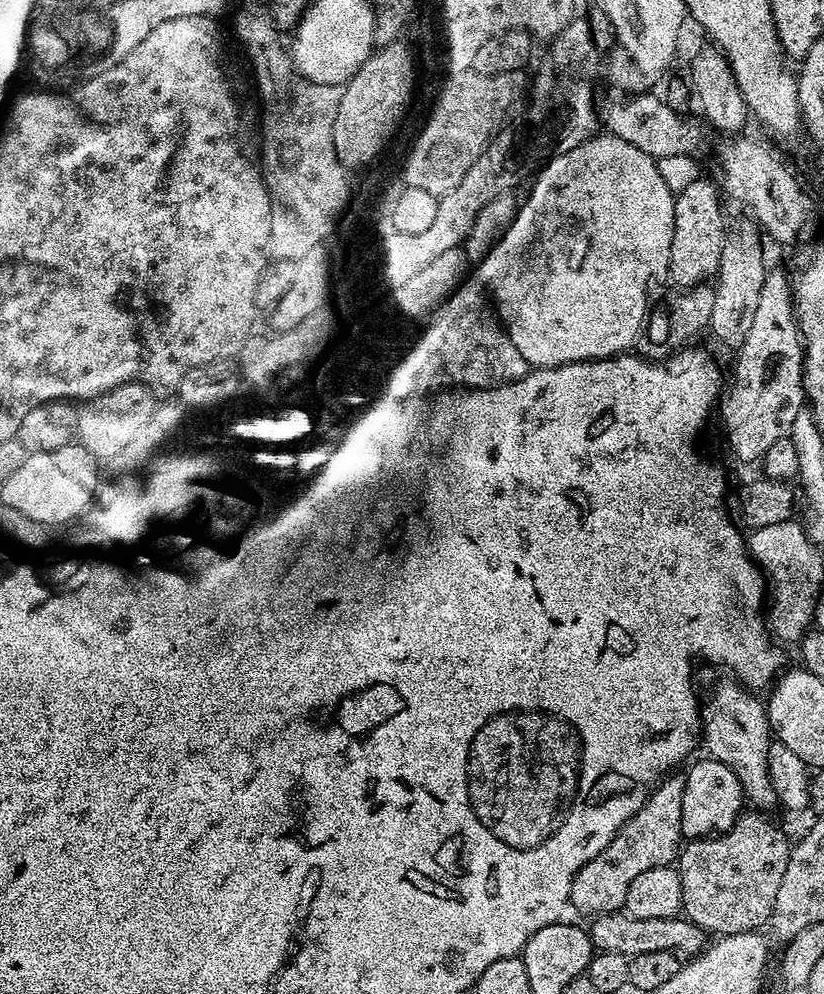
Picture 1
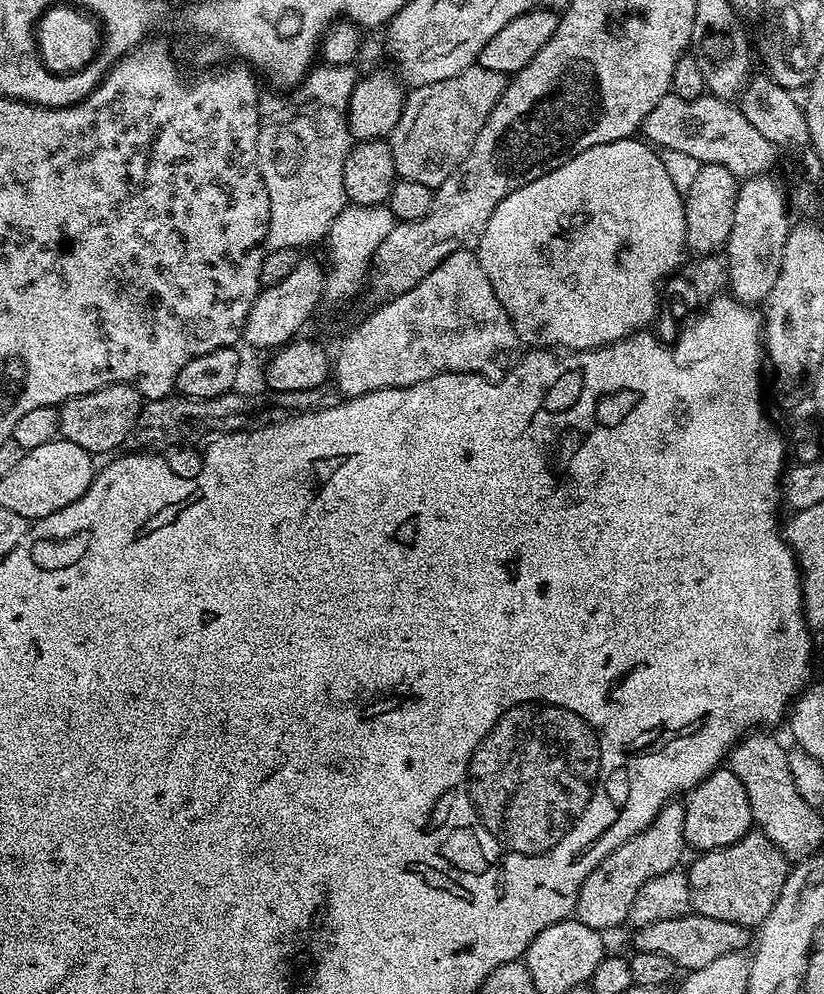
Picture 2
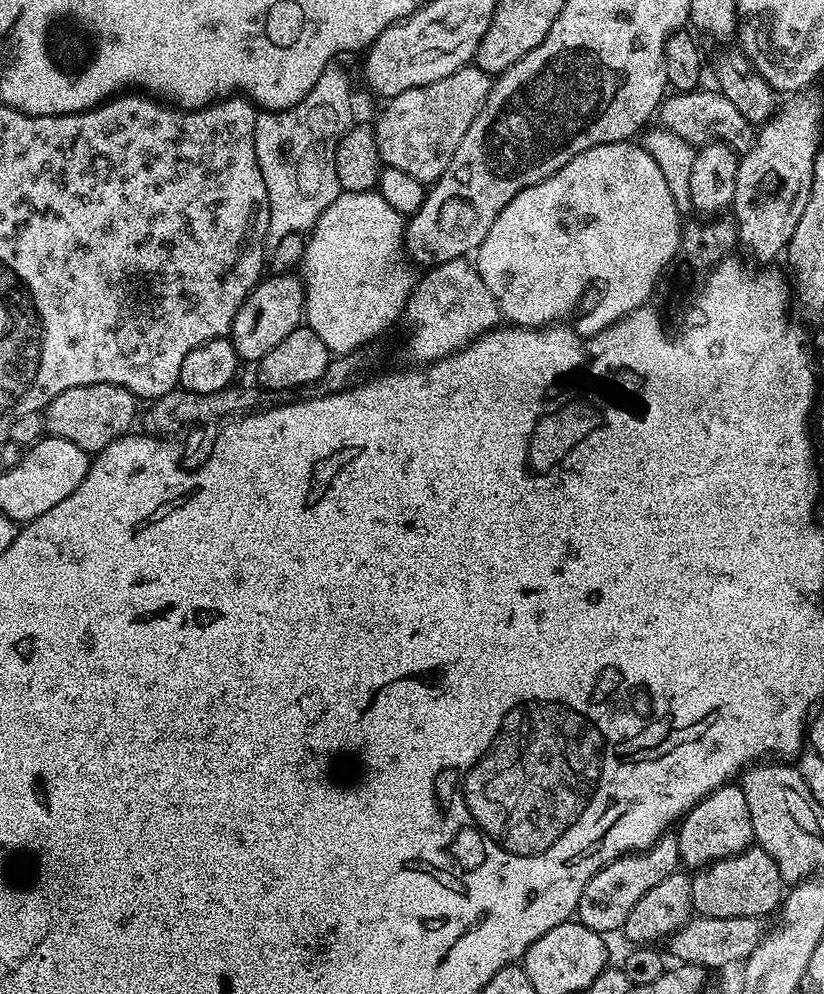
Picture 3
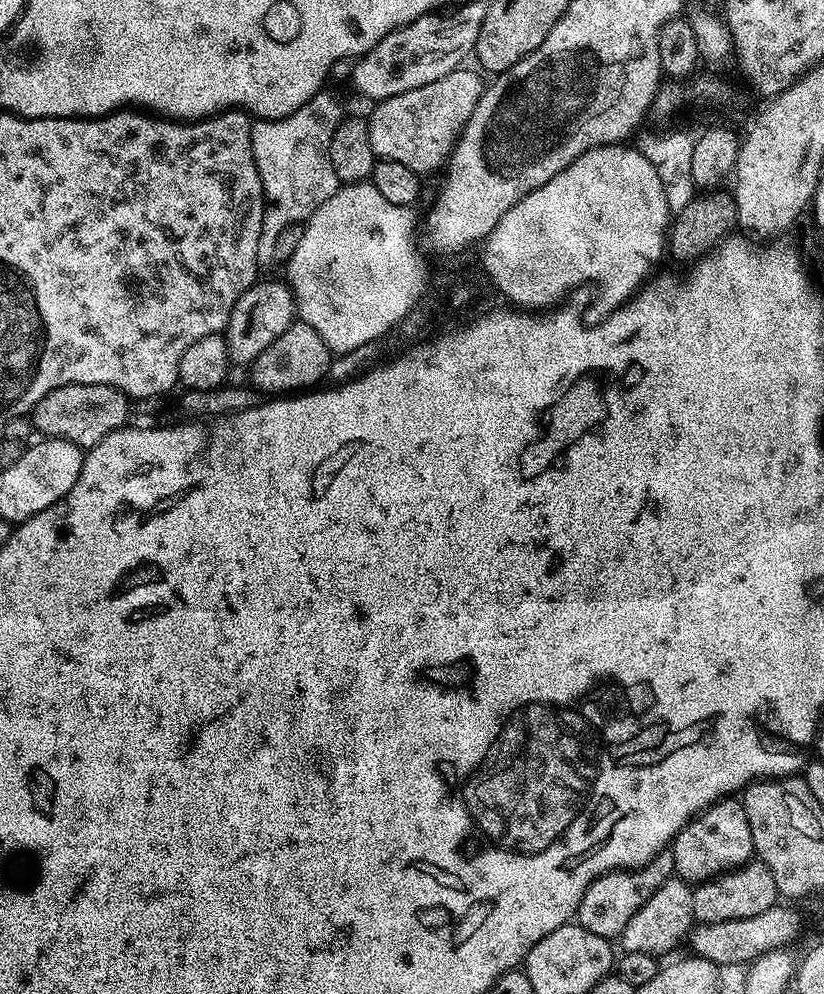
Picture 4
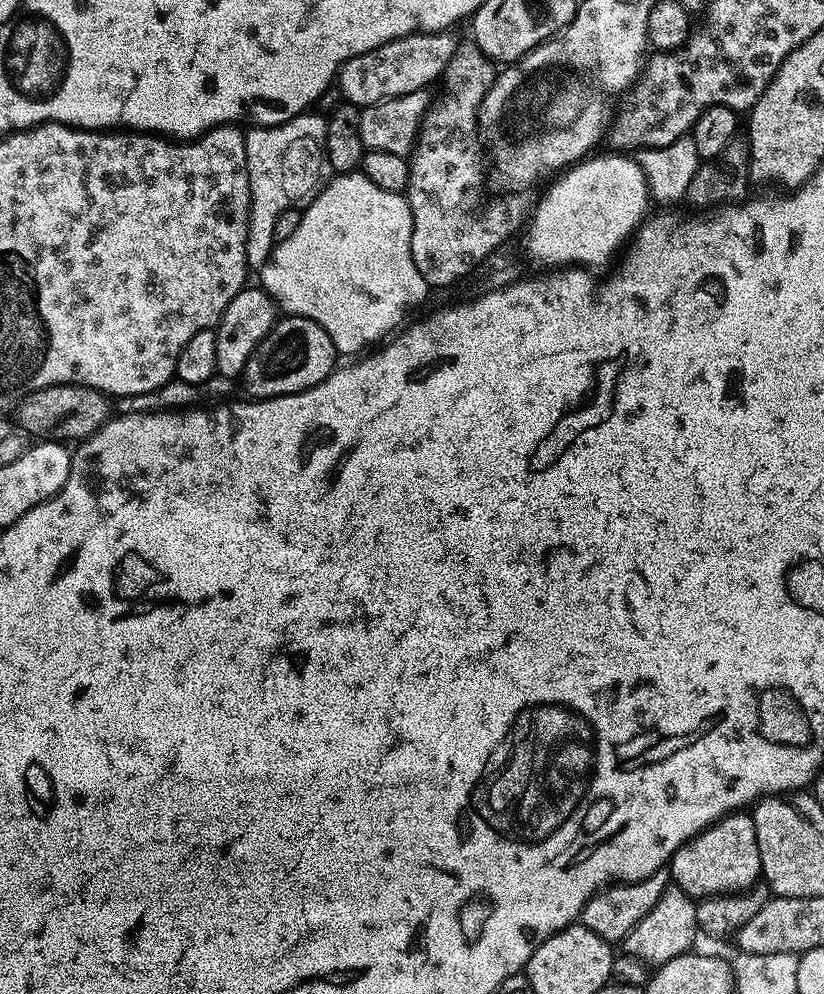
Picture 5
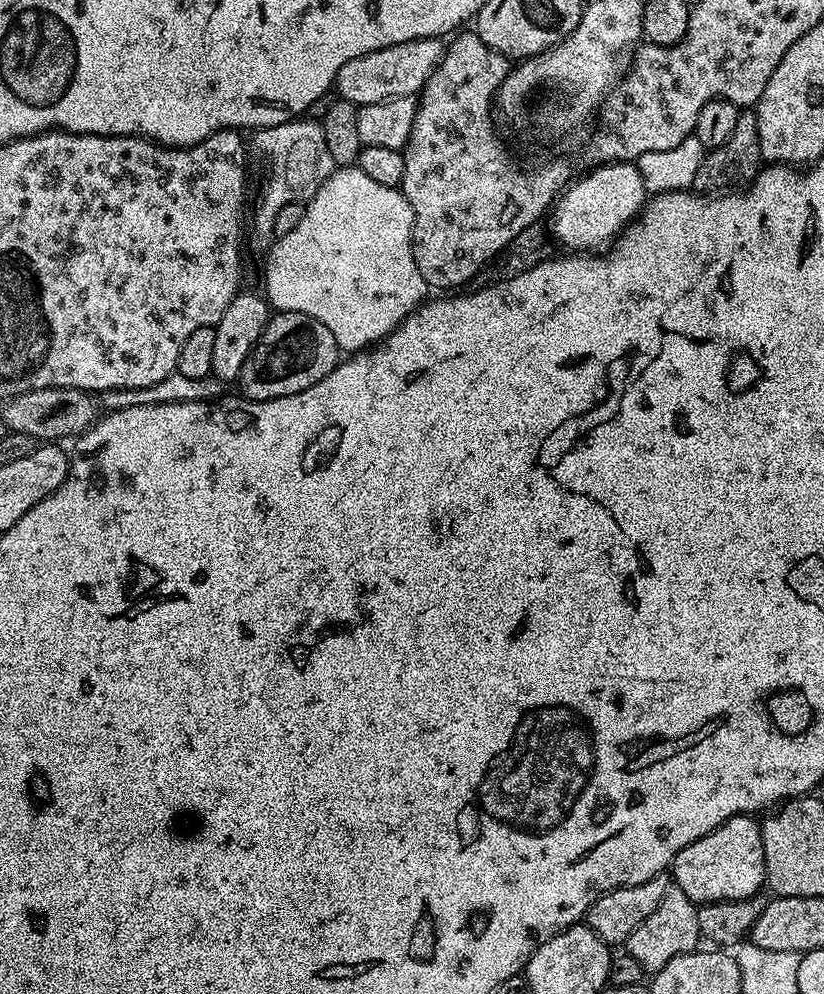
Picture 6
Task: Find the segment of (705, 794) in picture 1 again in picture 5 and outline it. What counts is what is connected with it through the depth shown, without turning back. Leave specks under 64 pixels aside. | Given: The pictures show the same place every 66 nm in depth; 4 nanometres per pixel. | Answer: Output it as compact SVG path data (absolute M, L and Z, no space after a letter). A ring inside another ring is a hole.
M737 810L722 817L705 828L699 836L687 840L672 855L670 861L670 880L675 887L693 898L720 896L726 892L737 892L751 887L761 879L760 859L758 858L758 834L754 834L754 822L747 811Z

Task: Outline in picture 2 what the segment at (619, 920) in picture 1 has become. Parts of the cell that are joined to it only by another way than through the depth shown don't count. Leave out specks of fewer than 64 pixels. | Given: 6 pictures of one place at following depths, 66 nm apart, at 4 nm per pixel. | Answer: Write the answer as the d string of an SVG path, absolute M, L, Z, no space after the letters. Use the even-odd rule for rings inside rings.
M695 914L666 918L666 922L650 922L650 926L637 928L631 934L633 935L631 947L635 951L646 954L662 954L665 958L670 958L670 962L674 962L677 969L688 972L696 972L702 966L710 966L710 962L714 962L714 958L722 958L731 952L743 953L744 947L748 944L748 936L750 936L749 929L742 927L741 924L721 922L718 918L706 918Z

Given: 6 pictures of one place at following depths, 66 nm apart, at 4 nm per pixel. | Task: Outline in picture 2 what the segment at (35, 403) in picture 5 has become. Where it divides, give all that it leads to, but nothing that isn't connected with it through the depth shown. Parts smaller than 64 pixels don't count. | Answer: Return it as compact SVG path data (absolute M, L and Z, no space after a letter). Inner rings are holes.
M108 384L86 394L71 396L59 405L60 430L63 439L74 442L74 446L82 446L82 450L93 454L99 452L115 453L123 440L132 435L132 427L142 407L142 397L136 387L130 384Z

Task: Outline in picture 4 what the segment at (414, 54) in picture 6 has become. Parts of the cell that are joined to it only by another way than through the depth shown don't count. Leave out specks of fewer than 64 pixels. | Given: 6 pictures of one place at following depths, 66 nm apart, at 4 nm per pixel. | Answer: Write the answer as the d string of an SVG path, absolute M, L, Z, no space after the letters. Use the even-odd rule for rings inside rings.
M464 4L461 8L453 7L452 16L448 14L429 14L420 16L414 22L394 30L378 46L374 46L366 55L359 57L351 65L352 84L371 102L379 102L386 98L394 98L394 94L406 94L406 90L418 90L418 86L426 86L426 82L438 82L438 78L446 78L455 68L461 67L464 60L473 55L478 42L478 30L484 21L485 5L481 4Z

